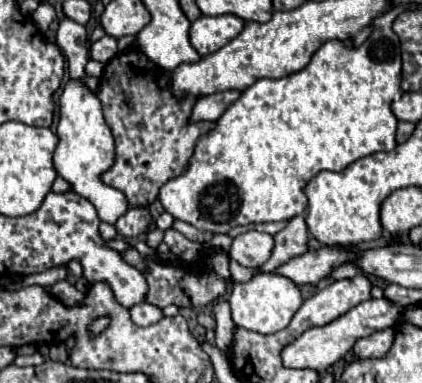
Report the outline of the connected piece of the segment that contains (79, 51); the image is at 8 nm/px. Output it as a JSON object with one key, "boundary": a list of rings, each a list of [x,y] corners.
{"boundary":[[[62,19],[58,29],[56,29],[56,43],[64,51],[66,61],[68,61],[68,73],[72,79],[82,79],[94,95],[98,95],[98,79],[86,73],[86,63],[89,60],[89,39],[86,39],[86,29],[84,25],[72,21],[72,19]]]}

